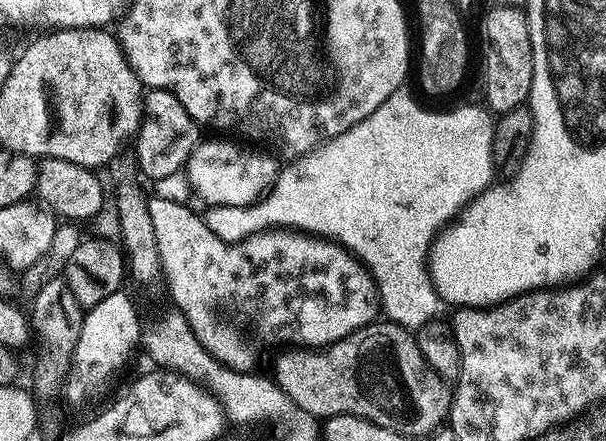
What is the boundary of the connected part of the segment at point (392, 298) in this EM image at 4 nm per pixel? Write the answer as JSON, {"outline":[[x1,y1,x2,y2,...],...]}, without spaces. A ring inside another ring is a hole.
{"outline":[[406,90,393,92,384,103,376,106,376,110,372,110,372,114,368,118,356,122,356,126,344,130,344,134,340,134,336,138,326,141,325,144,321,144,319,148,314,149,309,155,299,157,295,162,283,167,279,171,278,177,271,184,270,191,255,200,253,204,249,204,246,208,244,206,224,206,223,204,207,207,205,209,207,212,204,212,206,225,208,230,212,230,212,234,216,234,216,238,220,238,226,244,239,244,242,240,247,240,250,236,255,236,267,230,297,230,302,234,309,234,313,237,333,241,334,244,345,248,369,273,371,280,376,285,378,303,385,319,394,321,402,328,421,330,437,317,434,315,437,314,438,307,440,307,438,292,434,288,434,283,430,281,430,270,428,267,430,247,433,246,434,240,437,239,442,229,447,227,470,201,477,199,482,192,485,192,495,179,496,173,494,170,494,159,492,158,494,121,495,117,482,106,479,106,479,108,454,108,451,112,429,112,428,109,421,108,406,93]]}

